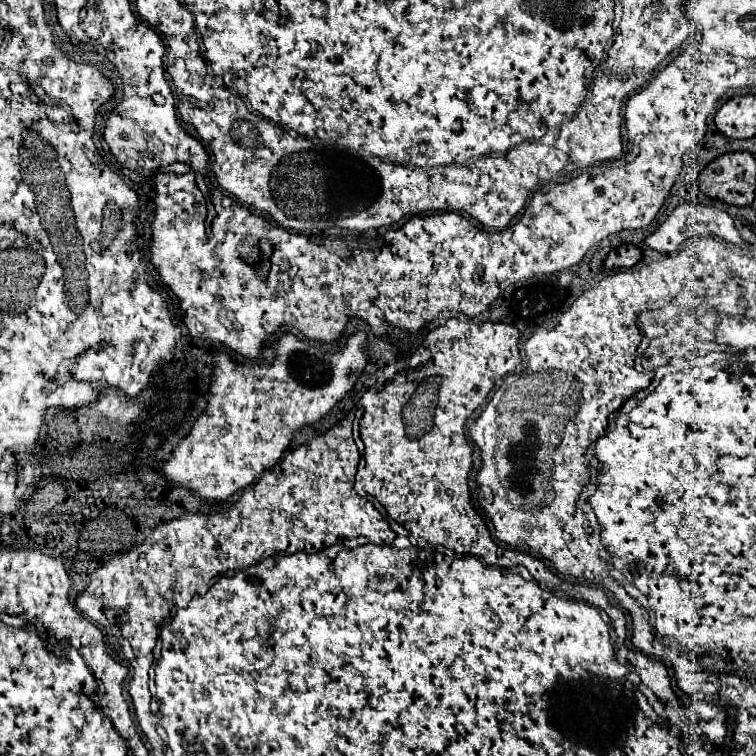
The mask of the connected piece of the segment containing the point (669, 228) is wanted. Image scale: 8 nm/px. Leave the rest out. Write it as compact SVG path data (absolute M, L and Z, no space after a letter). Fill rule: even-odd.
M685 202L685 204L677 206L677 208L667 216L667 220L657 228L657 232L653 232L645 242L647 242L651 248L659 250L659 252L673 252L673 250L677 250L683 242L687 242L687 240L691 240L691 238L707 238L707 236L717 236L717 238L721 238L721 240L725 240L725 242L731 242L731 244L735 244L735 246L749 248L749 246L741 240L739 232L735 230L733 218L731 218L727 212L723 212L723 210L715 208L715 206L699 204L699 202Z

